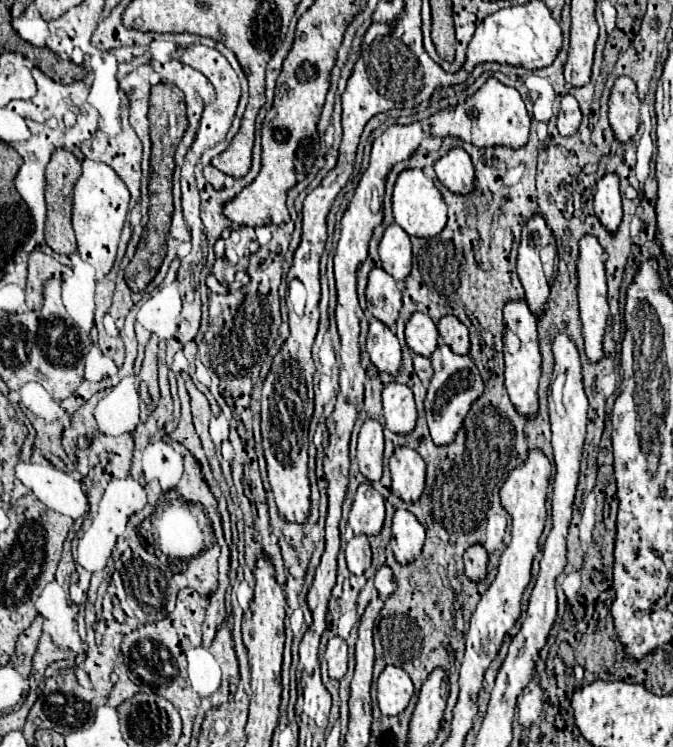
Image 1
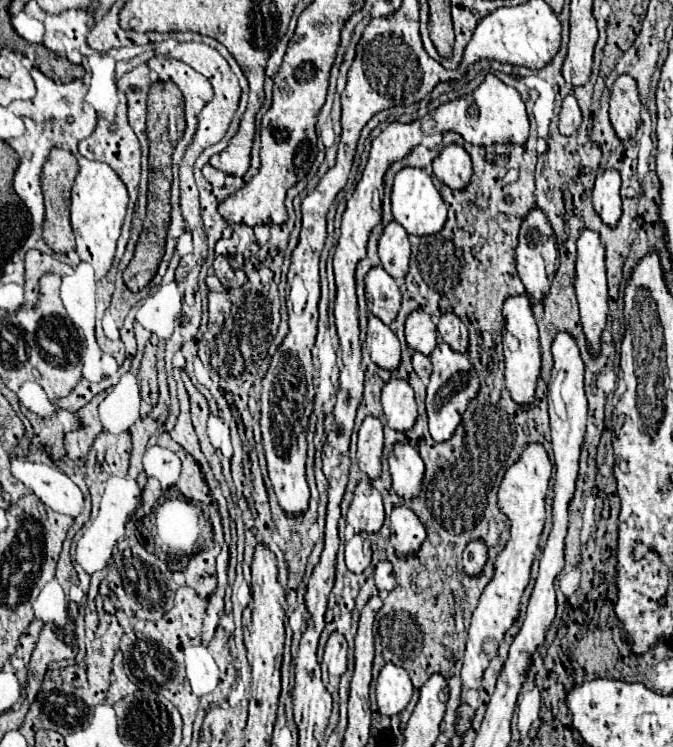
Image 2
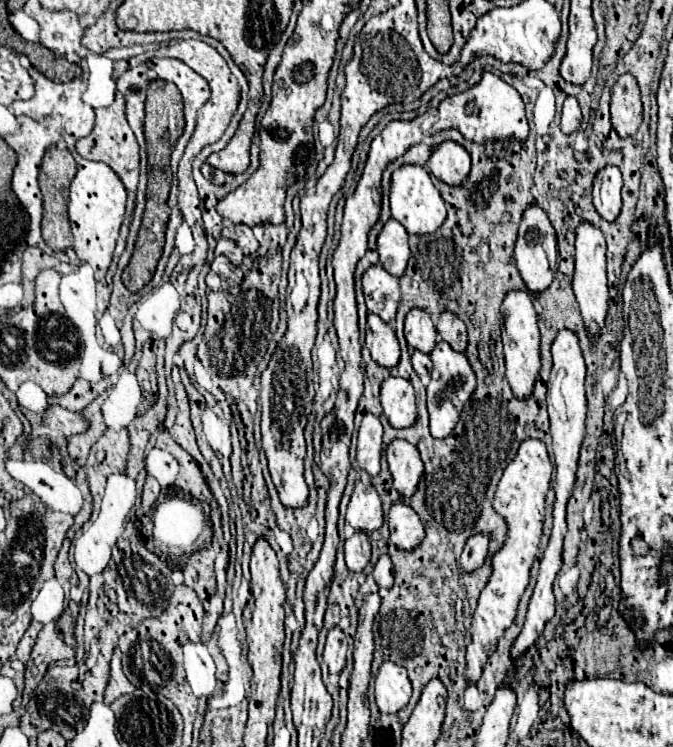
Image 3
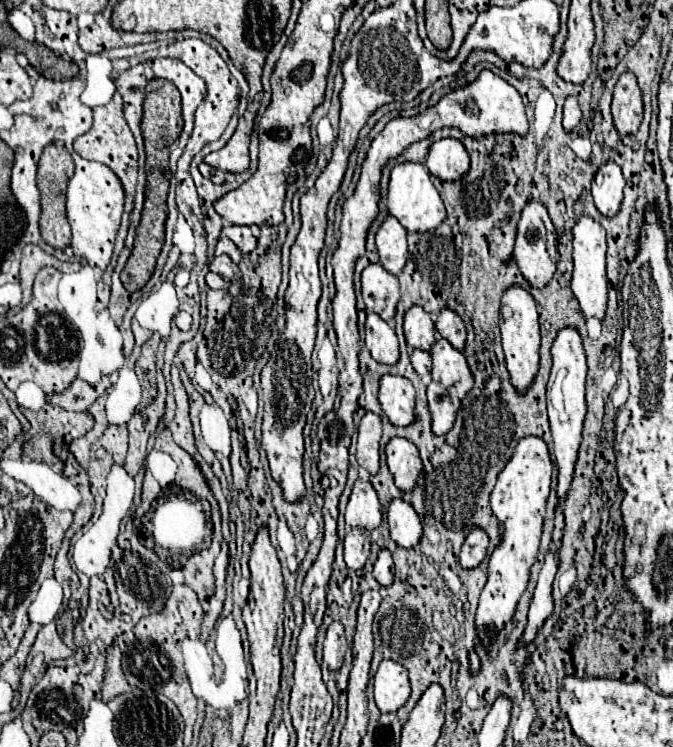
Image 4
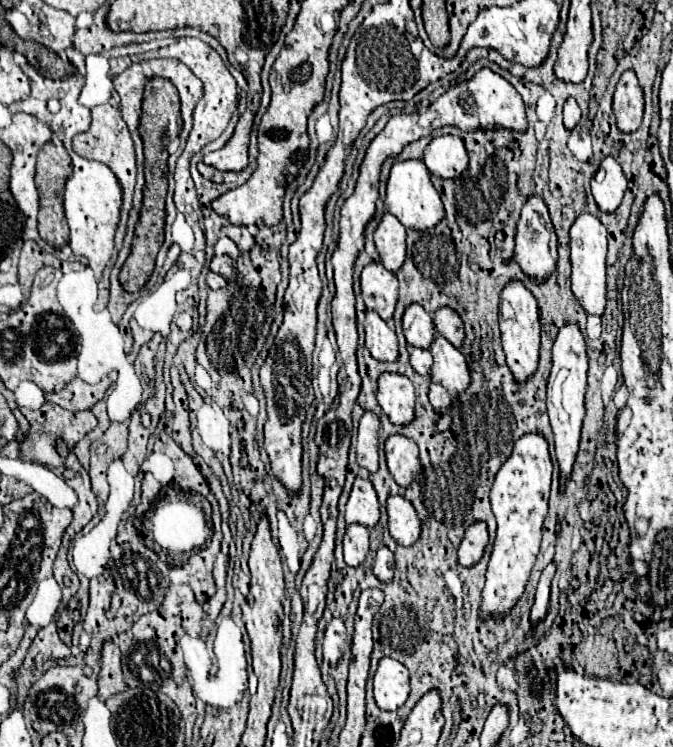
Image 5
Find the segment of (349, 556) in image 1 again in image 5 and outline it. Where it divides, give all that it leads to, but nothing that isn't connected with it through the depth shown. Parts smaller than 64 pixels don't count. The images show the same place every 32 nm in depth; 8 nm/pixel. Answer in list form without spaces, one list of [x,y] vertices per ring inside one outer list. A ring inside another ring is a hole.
[[[352,524],[346,530],[344,536],[344,560],[348,566],[360,566],[366,560],[370,548],[370,538],[368,538],[368,530],[360,524]]]

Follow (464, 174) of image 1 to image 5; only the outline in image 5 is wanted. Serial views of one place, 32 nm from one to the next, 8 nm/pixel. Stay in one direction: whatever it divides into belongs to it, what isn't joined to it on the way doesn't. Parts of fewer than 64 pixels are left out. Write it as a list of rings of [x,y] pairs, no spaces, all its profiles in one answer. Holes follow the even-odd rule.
[[[456,136],[434,138],[424,150],[424,164],[438,178],[456,178],[468,168],[464,142]]]

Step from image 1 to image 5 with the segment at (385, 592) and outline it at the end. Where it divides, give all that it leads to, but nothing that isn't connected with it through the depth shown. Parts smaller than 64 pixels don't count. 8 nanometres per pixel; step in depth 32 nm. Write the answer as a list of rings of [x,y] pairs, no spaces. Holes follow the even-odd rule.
[[[382,546],[374,560],[374,576],[386,584],[392,582],[392,574],[394,574],[394,556],[386,546]]]

